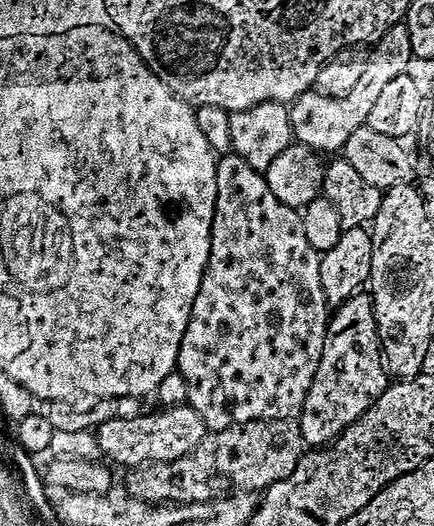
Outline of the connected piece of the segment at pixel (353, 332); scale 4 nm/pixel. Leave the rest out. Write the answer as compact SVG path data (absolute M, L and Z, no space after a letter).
M350 296L337 305L330 320L326 324L322 344L314 362L313 374L307 394L296 414L300 437L305 445L312 448L323 447L331 443L343 429L367 411L373 401L385 391L388 376L381 366L380 342L377 338L376 323L374 322L371 303L364 297Z

